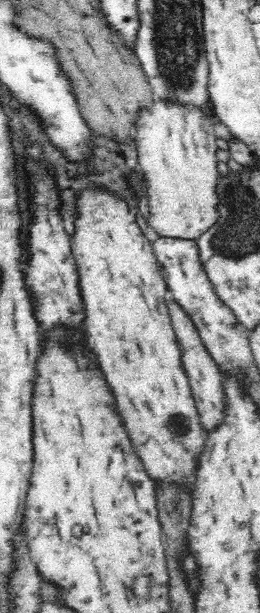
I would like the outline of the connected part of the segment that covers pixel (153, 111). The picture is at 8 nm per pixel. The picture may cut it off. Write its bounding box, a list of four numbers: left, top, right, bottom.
[134,100,221,241]

